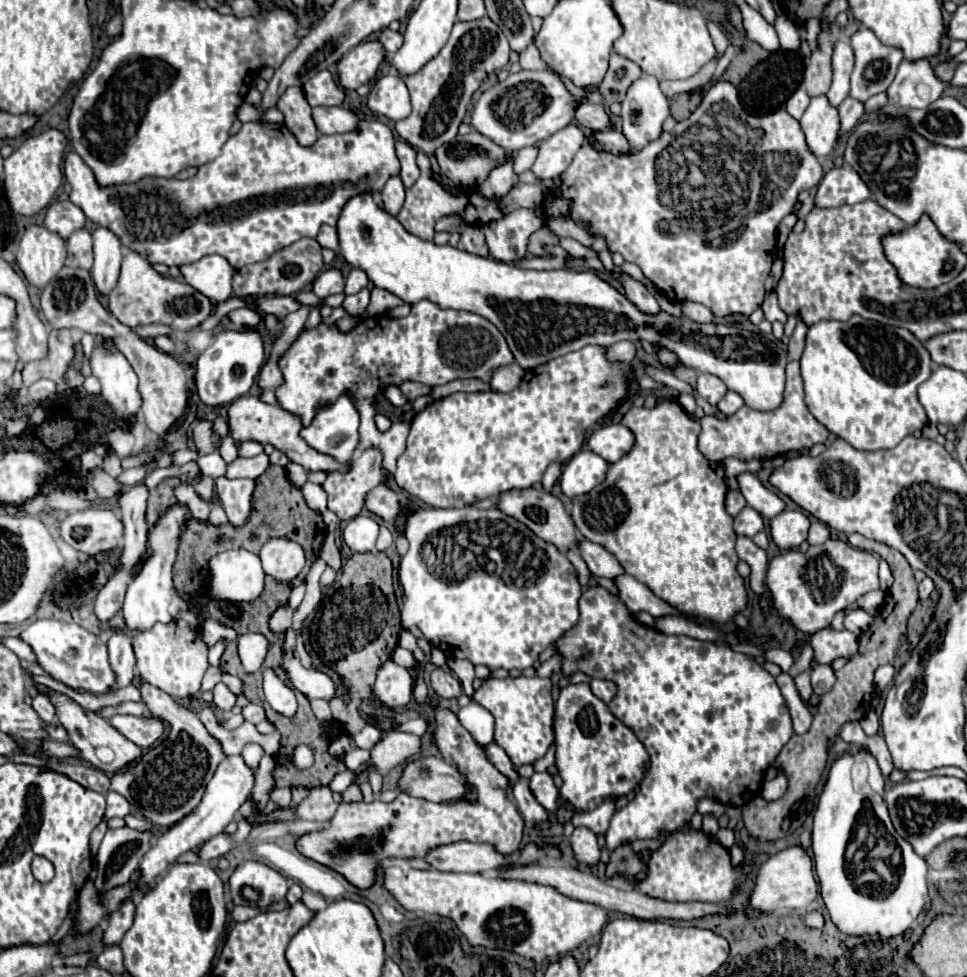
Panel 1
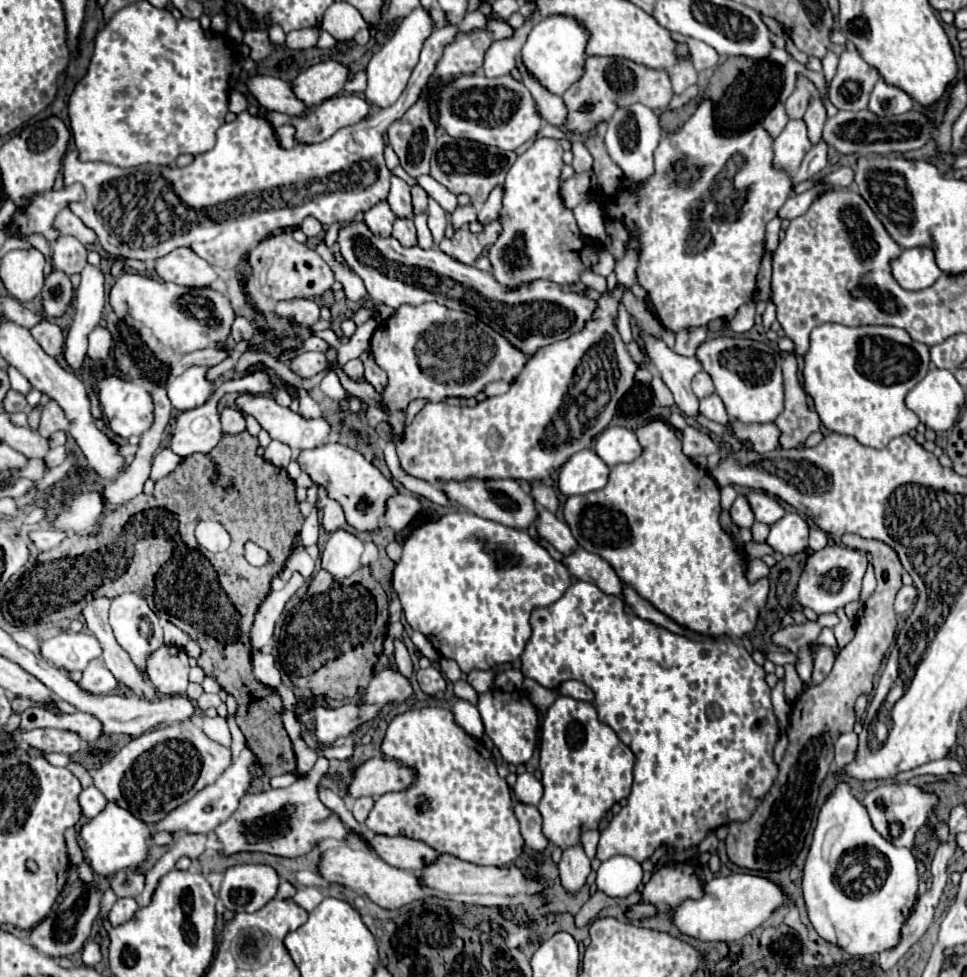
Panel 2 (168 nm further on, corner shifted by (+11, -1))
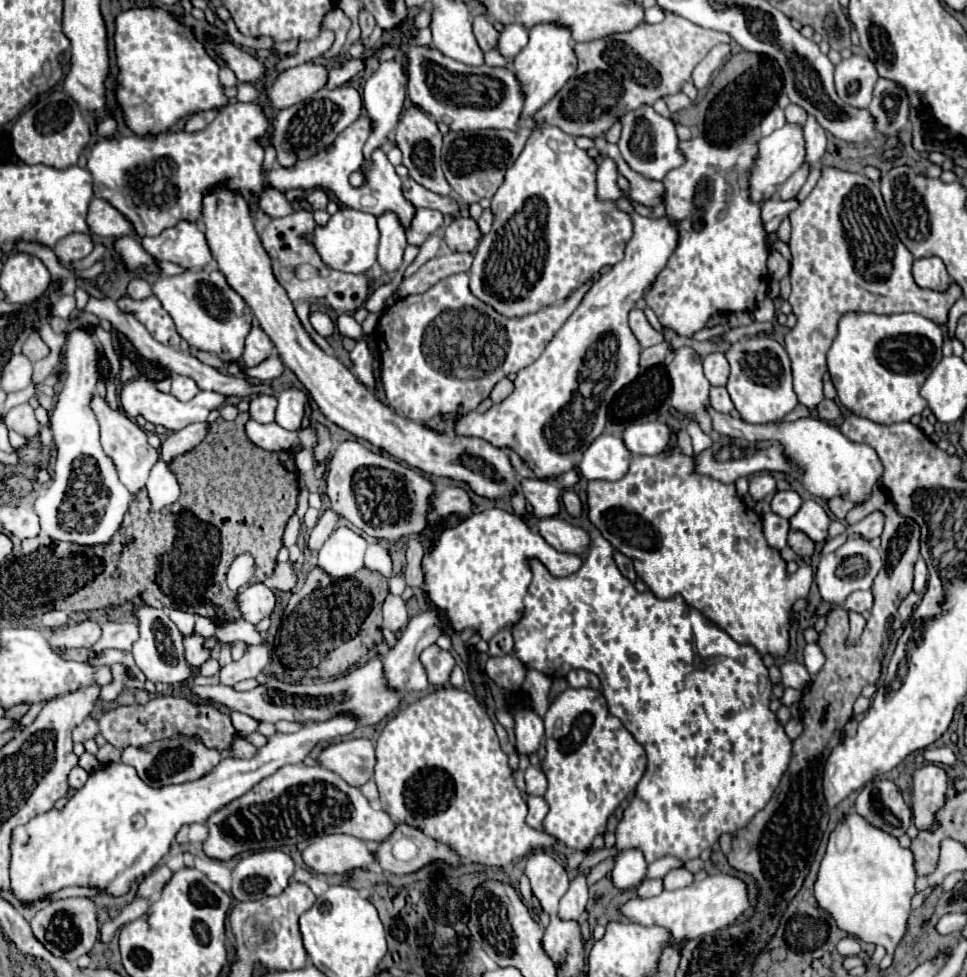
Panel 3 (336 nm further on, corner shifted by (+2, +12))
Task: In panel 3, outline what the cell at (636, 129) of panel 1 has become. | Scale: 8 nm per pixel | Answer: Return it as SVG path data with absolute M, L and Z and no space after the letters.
M642 105L640 109L634 109L634 111L628 111L626 115L622 115L620 123L622 123L622 135L620 135L618 147L620 147L620 153L626 159L626 163L636 173L644 175L646 179L662 181L670 169L682 165L684 157L682 157L682 153L678 153L678 137L676 137L672 119L658 115L650 105Z

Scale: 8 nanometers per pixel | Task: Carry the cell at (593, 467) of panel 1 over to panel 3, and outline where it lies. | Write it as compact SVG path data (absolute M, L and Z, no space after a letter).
M602 433L584 451L578 469L580 469L580 477L588 481L592 479L616 481L626 475L628 465L630 465L630 451L626 449L624 441L620 437Z

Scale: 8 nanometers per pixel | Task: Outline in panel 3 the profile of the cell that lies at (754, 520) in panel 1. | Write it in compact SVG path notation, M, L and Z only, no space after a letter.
M754 475L750 477L750 497L762 501L766 495L776 491L776 481L772 475Z

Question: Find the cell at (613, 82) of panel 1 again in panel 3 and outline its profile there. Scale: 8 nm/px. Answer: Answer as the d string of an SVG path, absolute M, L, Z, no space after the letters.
M666 13L666 19L658 25L642 23L630 33L576 43L578 69L574 77L570 77L570 81L534 115L534 119L560 127L574 137L602 135L618 121L618 117L622 117L622 113L678 93L682 83L690 81L694 67L714 45L718 45L716 31L702 29L682 17L674 17L672 13Z

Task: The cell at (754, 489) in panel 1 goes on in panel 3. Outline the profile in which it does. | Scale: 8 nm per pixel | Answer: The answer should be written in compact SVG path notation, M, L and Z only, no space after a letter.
M776 491L770 501L772 511L784 519L790 519L800 509L800 505L802 505L802 499L796 491Z

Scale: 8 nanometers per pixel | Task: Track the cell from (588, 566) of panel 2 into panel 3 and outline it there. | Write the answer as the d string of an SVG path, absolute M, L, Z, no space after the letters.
M546 519L536 523L538 533L550 543L554 549L562 553L574 553L584 555L590 549L592 537L588 531L584 531L578 525L572 525L564 519Z

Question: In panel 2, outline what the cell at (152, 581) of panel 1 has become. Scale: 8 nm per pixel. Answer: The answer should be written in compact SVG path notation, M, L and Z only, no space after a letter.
M123 594L115 600L111 600L109 624L113 628L113 634L115 634L115 640L119 642L119 646L129 654L131 662L137 666L137 670L145 678L145 662L147 662L149 654L153 654L153 650L163 646L163 630L161 630L159 618L147 606L145 598L141 598L139 594Z

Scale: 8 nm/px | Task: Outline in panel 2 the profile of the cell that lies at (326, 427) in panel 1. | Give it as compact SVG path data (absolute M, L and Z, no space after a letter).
M239 394L235 398L235 406L243 412L243 414L251 414L263 430L269 432L269 436L273 440L281 440L285 444L289 444L293 450L303 450L303 448L313 448L317 444L321 444L325 440L325 436L329 436L331 428L323 418L317 420L305 420L299 414L291 412L289 408L279 406L271 396L263 396L263 394Z

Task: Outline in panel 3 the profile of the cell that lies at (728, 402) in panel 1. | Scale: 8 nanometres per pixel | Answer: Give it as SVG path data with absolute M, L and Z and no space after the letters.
M712 387L710 389L710 403L714 409L718 409L722 413L730 413L734 409L734 403L732 403L726 387Z

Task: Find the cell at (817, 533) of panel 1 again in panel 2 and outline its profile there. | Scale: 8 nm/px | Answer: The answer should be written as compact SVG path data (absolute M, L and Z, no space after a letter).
M811 528L811 534L809 534L809 548L811 550L823 550L827 546L827 542L829 542L829 538L823 530Z

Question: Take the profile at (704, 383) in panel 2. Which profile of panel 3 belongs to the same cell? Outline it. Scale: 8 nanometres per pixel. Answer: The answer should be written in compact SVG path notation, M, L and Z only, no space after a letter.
M710 353L702 359L702 363L704 363L704 375L710 381L710 385L726 385L730 367L724 353Z

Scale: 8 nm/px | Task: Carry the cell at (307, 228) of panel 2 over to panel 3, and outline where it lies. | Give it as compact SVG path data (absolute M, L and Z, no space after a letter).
M314 189L314 191L310 191L310 195L308 195L308 203L310 203L310 207L312 207L314 211L326 209L326 205L328 205L328 195L326 195L326 191L322 191L322 189Z

